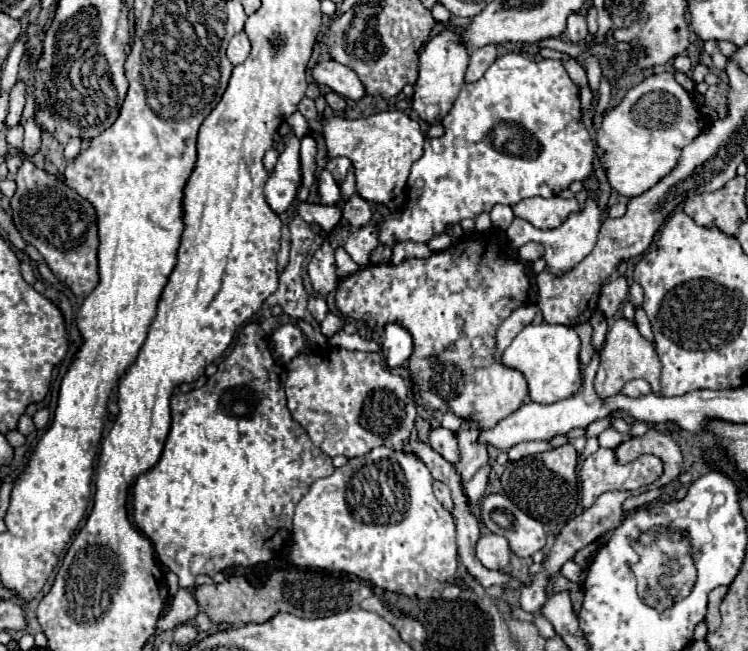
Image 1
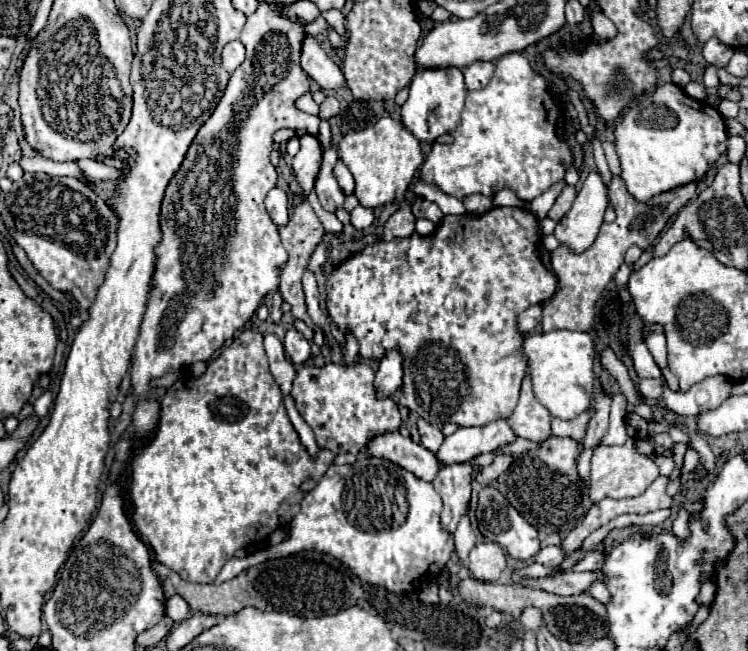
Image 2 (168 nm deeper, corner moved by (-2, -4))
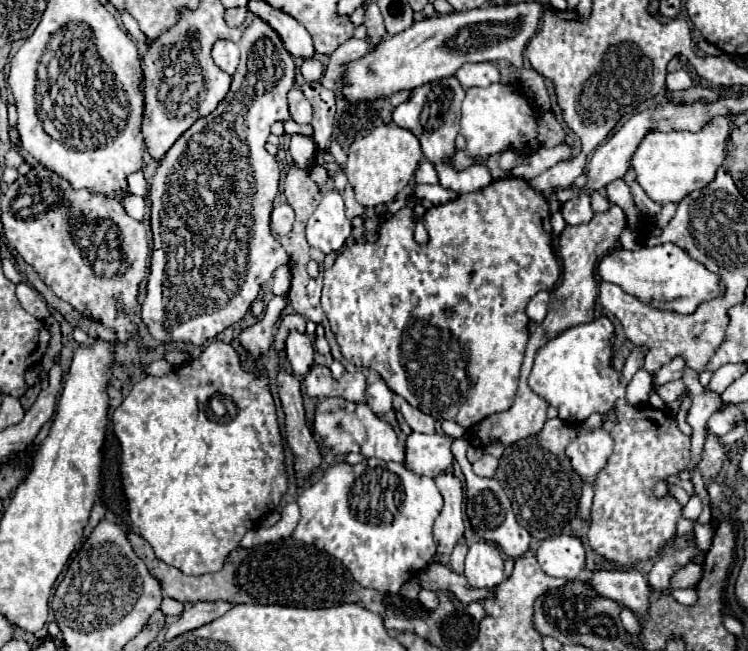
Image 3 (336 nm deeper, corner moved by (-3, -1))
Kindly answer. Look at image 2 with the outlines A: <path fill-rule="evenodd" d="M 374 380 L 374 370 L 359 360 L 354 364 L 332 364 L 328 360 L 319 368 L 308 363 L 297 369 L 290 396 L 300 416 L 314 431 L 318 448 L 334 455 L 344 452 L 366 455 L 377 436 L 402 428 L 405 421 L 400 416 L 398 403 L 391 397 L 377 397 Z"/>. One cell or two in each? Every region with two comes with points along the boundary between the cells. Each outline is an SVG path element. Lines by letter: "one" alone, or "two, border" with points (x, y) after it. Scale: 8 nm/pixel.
A: one

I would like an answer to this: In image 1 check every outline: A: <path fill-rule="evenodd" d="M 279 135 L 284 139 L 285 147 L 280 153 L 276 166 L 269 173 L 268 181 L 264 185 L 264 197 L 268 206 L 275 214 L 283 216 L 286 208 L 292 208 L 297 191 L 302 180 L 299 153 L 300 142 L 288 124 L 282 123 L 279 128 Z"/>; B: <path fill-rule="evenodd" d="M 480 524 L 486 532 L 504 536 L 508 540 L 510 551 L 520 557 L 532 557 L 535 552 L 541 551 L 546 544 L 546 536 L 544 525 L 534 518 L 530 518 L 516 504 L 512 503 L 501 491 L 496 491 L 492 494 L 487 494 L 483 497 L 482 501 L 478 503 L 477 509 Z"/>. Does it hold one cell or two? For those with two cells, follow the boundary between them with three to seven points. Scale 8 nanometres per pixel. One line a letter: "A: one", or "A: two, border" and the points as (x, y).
A: one
B: one

